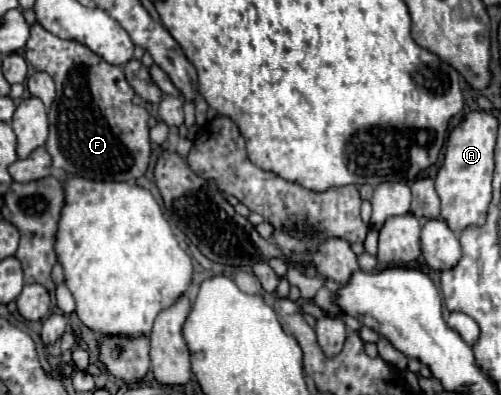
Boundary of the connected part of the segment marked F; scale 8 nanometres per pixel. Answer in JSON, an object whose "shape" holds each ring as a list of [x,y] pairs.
{"shape":[[[38,24],[32,26],[30,32],[32,34],[26,44],[26,58],[36,70],[48,72],[54,78],[58,90],[58,96],[48,112],[50,136],[46,142],[46,150],[52,156],[54,168],[88,180],[134,184],[146,172],[150,162],[150,136],[148,136],[150,128],[146,108],[136,106],[132,102],[134,90],[126,82],[122,68],[108,64],[98,54],[88,50],[84,44],[74,40],[62,40]]]}

